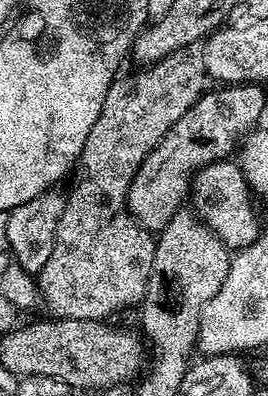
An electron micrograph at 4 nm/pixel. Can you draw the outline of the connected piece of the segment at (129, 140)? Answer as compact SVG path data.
M200 42L188 45L176 53L171 53L168 57L162 58L157 64L141 67L137 72L137 76L121 75L116 79L106 94L106 102L102 102L102 114L98 114L98 122L94 122L94 126L90 130L90 138L86 138L86 146L79 159L82 168L84 164L85 176L73 186L72 193L67 193L67 204L61 220L58 222L53 250L51 251L50 258L46 261L46 266L40 270L38 275L39 299L42 301L43 306L45 304L52 311L49 313L53 317L62 320L107 321L109 318L112 318L115 312L120 312L123 308L132 308L135 304L137 307L148 292L148 279L150 278L150 270L152 269L154 254L156 253L156 240L153 233L141 228L136 223L134 217L128 213L130 182L138 174L142 162L152 153L152 148L158 146L158 142L162 142L162 138L166 138L166 130L170 130L170 126L174 126L174 122L178 122L178 118L182 118L182 114L186 114L186 110L190 110L190 106L194 106L194 102L198 102L198 98L204 95L206 89L209 87L210 77L206 70L206 62L204 61L204 44Z

